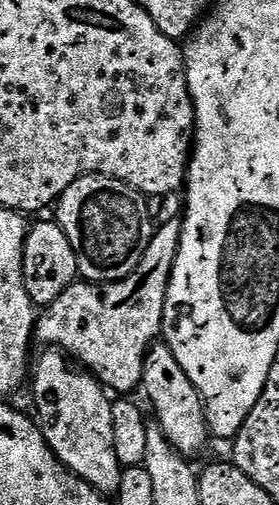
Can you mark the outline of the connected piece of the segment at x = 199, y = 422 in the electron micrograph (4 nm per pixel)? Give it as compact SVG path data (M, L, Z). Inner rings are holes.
M158 343L146 355L146 366L142 372L141 388L146 389L146 397L154 404L158 416L157 428L162 430L166 440L179 451L187 451L202 441L202 429L207 428L204 402L198 396L196 387L184 375L184 367L176 363L176 355L164 343Z

